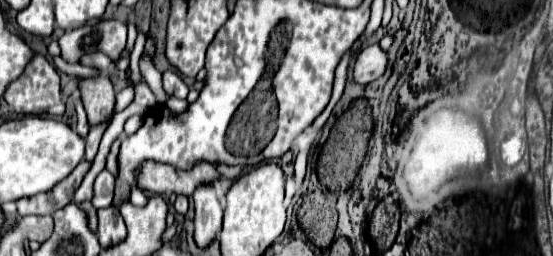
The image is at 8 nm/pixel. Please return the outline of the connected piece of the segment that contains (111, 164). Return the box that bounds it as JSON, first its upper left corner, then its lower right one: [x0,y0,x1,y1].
[106,136,123,178]

